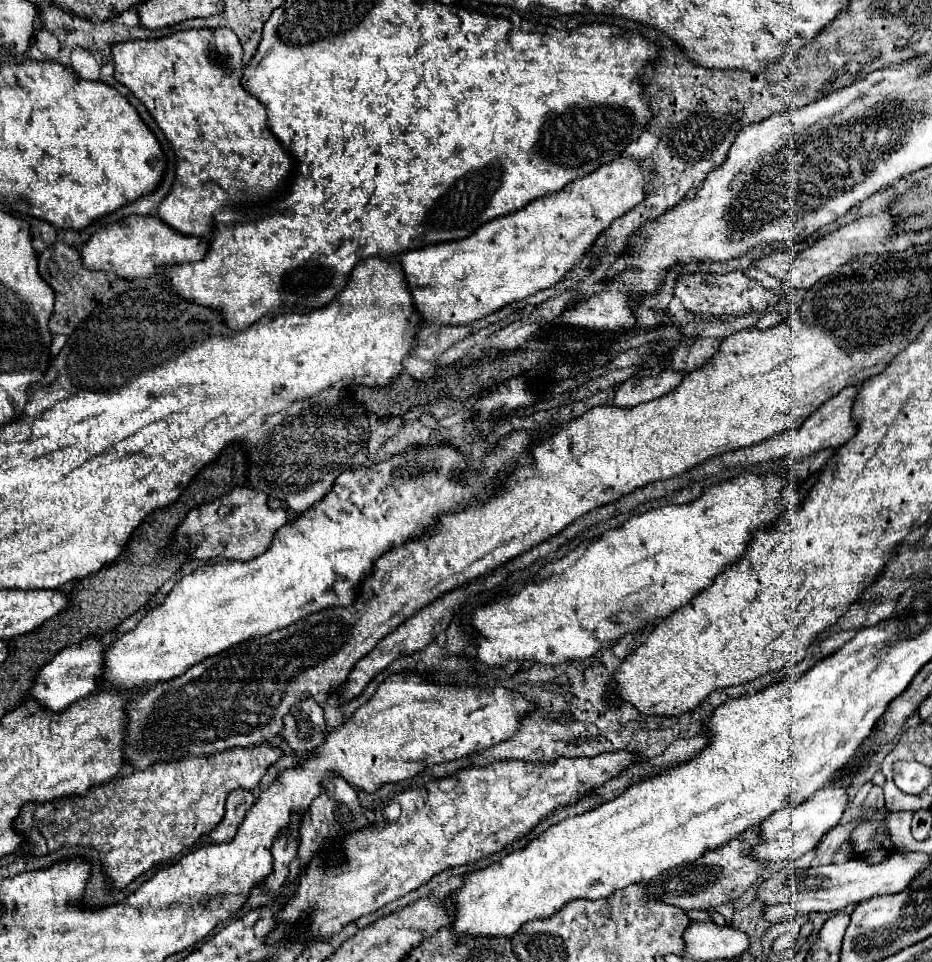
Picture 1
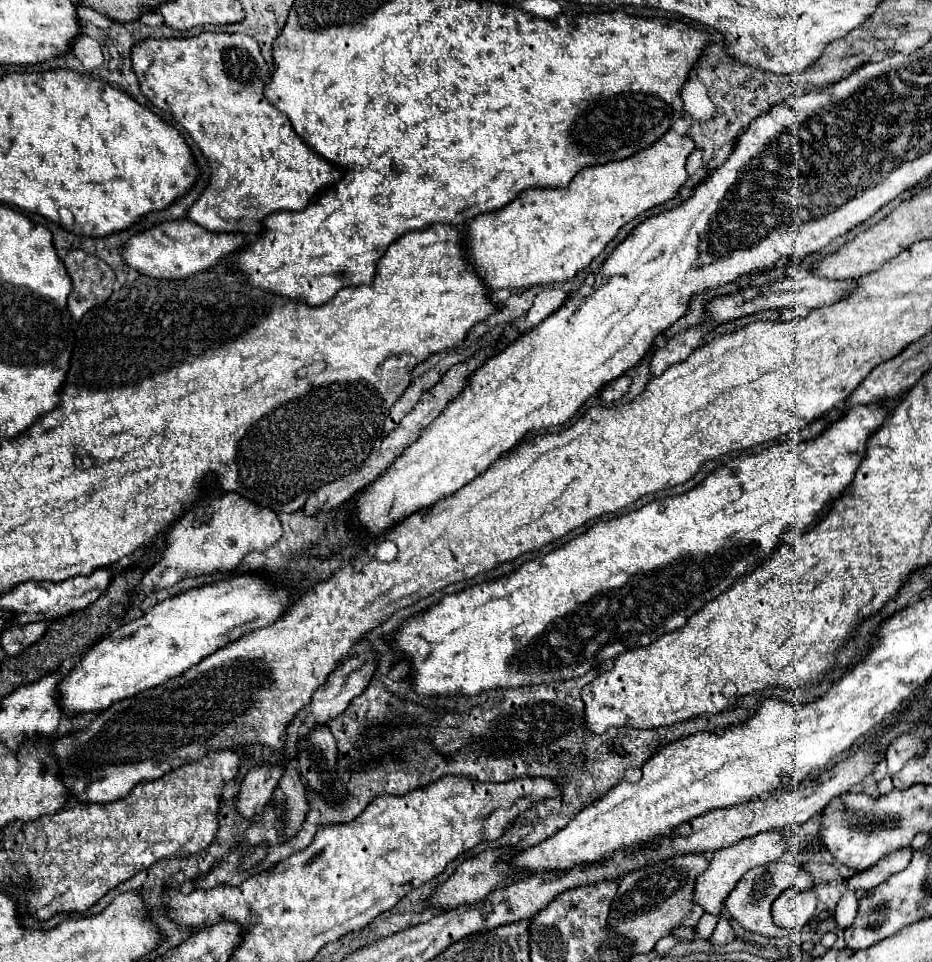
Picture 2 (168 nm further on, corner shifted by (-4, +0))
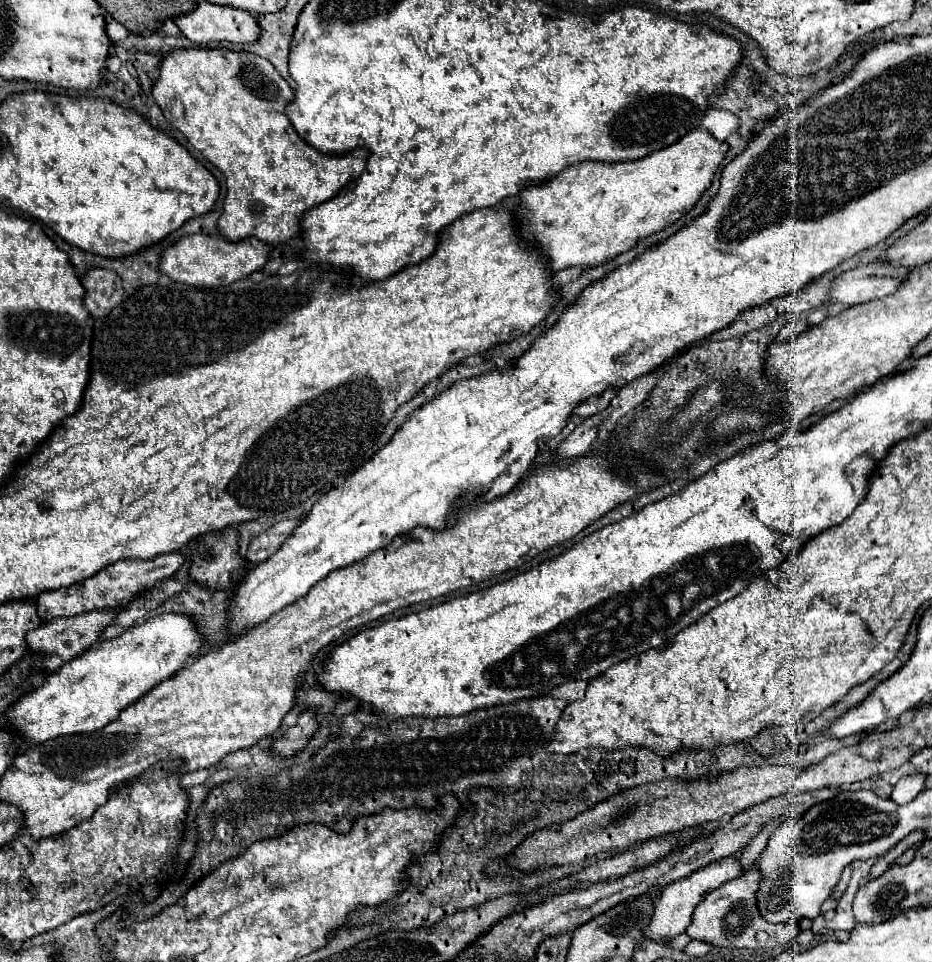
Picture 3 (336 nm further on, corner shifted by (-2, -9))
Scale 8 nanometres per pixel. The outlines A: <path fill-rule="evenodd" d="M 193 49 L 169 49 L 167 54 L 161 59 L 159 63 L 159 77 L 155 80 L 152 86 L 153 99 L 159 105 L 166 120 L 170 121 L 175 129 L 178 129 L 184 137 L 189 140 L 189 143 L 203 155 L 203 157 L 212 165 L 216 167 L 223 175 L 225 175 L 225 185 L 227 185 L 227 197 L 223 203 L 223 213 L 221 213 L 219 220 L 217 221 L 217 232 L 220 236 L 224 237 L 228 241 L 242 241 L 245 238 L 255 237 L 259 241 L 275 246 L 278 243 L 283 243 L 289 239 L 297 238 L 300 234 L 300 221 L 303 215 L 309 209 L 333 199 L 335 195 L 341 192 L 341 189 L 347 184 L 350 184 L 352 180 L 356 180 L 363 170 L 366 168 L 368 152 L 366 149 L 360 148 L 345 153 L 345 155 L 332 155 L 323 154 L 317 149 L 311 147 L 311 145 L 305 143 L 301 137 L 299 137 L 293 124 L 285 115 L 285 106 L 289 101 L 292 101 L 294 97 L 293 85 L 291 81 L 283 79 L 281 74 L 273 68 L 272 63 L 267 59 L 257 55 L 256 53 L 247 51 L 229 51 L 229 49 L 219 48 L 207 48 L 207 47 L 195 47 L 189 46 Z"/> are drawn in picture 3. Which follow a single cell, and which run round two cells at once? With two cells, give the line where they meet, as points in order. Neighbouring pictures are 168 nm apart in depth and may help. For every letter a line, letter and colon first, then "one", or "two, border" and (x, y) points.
A: one

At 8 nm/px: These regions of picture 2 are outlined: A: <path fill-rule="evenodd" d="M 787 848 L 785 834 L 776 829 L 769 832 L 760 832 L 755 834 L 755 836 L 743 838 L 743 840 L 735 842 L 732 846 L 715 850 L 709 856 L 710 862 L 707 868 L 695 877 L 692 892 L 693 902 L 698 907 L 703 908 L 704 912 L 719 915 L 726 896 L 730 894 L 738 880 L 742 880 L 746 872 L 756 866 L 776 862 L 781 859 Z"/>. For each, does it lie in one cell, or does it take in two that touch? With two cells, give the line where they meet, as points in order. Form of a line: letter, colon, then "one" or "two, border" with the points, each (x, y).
A: one

